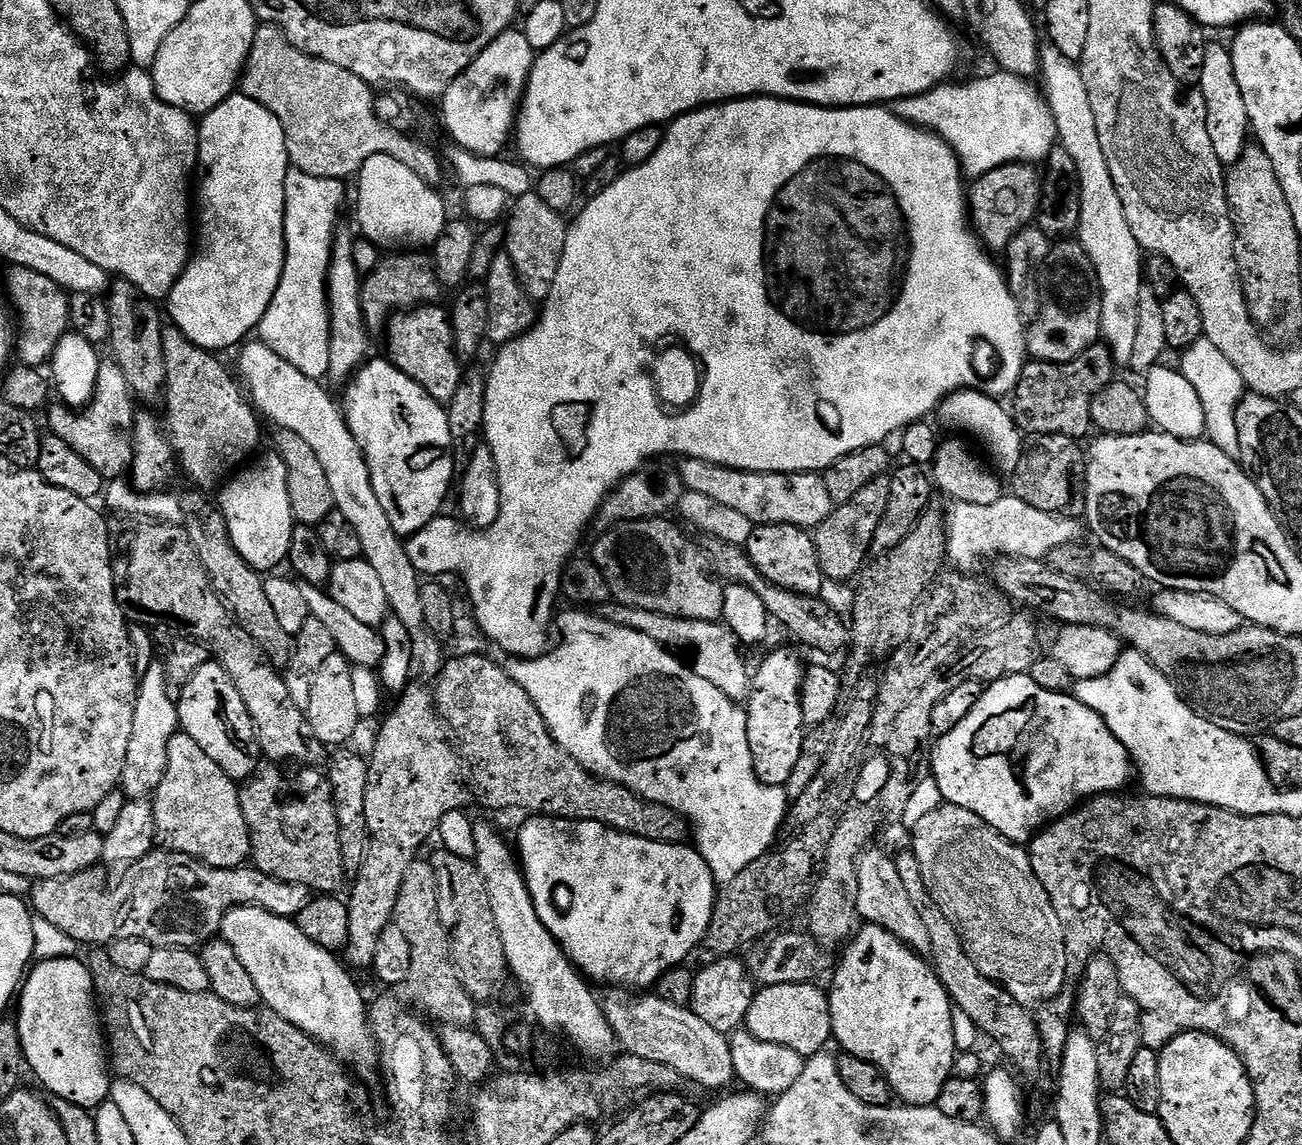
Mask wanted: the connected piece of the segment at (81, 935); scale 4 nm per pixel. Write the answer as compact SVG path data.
M153 850L136 861L133 872L117 888L108 888L100 866L39 881L39 915L54 921L77 941L85 940L88 944L146 940L156 946L188 946L184 944L211 941L217 935L215 932L225 927L234 908L259 906L280 916L296 918L314 899L307 883L275 880L253 866L216 868L189 852L171 851Z

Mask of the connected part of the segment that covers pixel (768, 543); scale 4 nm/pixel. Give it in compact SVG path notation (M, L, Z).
M762 524L753 531L746 551L758 571L773 585L780 585L788 591L803 595L819 596L824 592L826 571L820 561L820 551L816 548L813 533L807 528L793 524Z

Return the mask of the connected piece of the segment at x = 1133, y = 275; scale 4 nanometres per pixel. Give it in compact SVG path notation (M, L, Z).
M1055 46L1045 47L1042 52L1042 77L1044 76L1043 89L1046 91L1046 97L1048 104L1052 108L1053 115L1056 118L1057 128L1059 130L1059 137L1062 139L1062 146L1066 149L1073 160L1076 162L1076 167L1080 169L1080 226L1078 229L1078 239L1080 244L1088 252L1088 257L1094 262L1096 267L1096 273L1100 279L1100 288L1104 293L1102 294L1102 336L1106 341L1107 347L1112 350L1113 361L1117 365L1126 364L1126 366L1132 364L1132 355L1136 349L1136 343L1138 342L1138 324L1140 322L1140 299L1142 294L1146 290L1146 256L1142 251L1138 238L1134 234L1134 230L1130 226L1130 222L1126 218L1126 210L1122 206L1122 198L1118 194L1118 186L1114 186L1114 178L1110 174L1110 166L1108 165L1108 159L1102 148L1102 138L1100 137L1100 131L1098 130L1098 122L1096 121L1094 114L1094 106L1092 105L1092 98L1088 93L1088 86L1085 80L1084 73L1081 65L1077 61L1072 60L1069 56L1063 56L1059 49Z

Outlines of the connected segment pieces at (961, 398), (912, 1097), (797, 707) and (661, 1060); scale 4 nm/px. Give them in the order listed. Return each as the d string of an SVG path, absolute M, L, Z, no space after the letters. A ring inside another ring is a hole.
M966 388L958 392L953 392L952 395L944 399L944 403L938 409L938 417L940 416L939 423L945 424L948 428L953 428L953 433L963 434L965 437L973 438L977 436L978 439L984 440L984 444L988 447L986 456L989 461L994 465L995 471L1000 474L1014 474L1018 470L1018 466L1024 457L1024 449L1026 447L1026 433L1023 428L1016 422L1016 417L1011 411L1008 412L1003 408L1001 401L997 397L990 396L986 392L981 392L975 388Z
M868 922L863 925L851 937L850 945L844 962L839 963L839 966L835 969L836 974L836 994L833 993L833 1027L834 1036L840 1044L845 1048L845 1053L848 1056L856 1056L860 1060L868 1060L871 1064L877 1064L885 1072L885 1075L892 1081L894 1092L897 1097L901 1096L903 1103L908 1106L932 1106L939 1101L942 1090L946 1086L946 1082L951 1080L954 1075L954 1069L956 1067L956 1057L958 1055L958 1049L956 1046L956 1026L957 1021L952 1020L952 1010L954 1012L954 1003L951 997L948 995L947 989L944 988L944 984L940 981L936 974L936 970L927 959L923 960L923 955L917 954L907 943L904 942L895 933L888 931L883 925Z
M780 648L770 653L761 662L760 669L754 672L754 693L746 704L748 726L754 745L756 772L765 783L773 786L787 785L804 749L806 721L802 693L805 671L806 664L790 649Z
M640 994L636 1001L633 1002L632 1005L629 1006L628 1009L624 1012L624 1020L625 1024L618 1028L619 1036L618 1040L621 1045L624 1044L628 1047L627 1051L629 1053L635 1054L637 1056L641 1056L642 1058L646 1058L647 1060L653 1060L654 1062L658 1062L659 1064L666 1064L671 1068L675 1069L676 1072L680 1073L681 1077L687 1078L688 1076L692 1080L697 1080L700 1084L705 1084L708 1088L724 1088L728 1083L731 1082L732 1078L737 1075L736 1073L736 1063L734 1062L734 1058L732 1057L732 1046L729 1040L729 1037L725 1035L725 1033L720 1032L714 1027L710 1022L703 1020L700 1015L695 1012L691 1007L685 1006L683 1003L677 1002L671 998L665 998L663 995L660 996L648 996L652 994Z

